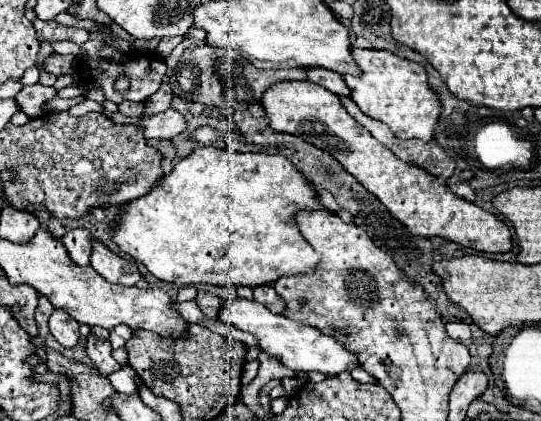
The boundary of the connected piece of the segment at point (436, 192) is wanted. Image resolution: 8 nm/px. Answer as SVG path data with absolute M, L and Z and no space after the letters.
M278 81L278 85L270 85L262 95L262 107L274 131L298 135L314 147L328 151L358 179L358 183L364 185L366 191L374 193L374 197L378 197L378 201L386 205L412 235L444 237L462 247L486 253L510 251L510 229L496 215L456 197L444 181L438 181L424 169L400 161L386 145L376 141L346 113L334 93L310 81Z

